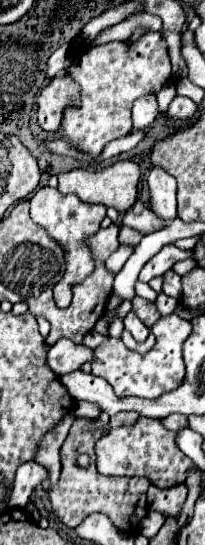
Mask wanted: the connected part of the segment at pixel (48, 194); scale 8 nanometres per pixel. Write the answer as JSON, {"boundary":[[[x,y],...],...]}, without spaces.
{"boundary":[[[40,187],[32,195],[30,205],[32,205],[30,207],[32,221],[36,221],[36,225],[44,227],[48,231],[48,235],[52,239],[56,239],[56,243],[64,251],[66,273],[60,279],[60,283],[56,283],[56,287],[54,287],[54,301],[60,307],[68,307],[72,301],[72,287],[76,283],[88,279],[88,275],[92,275],[92,271],[94,271],[94,259],[92,259],[90,247],[88,247],[88,239],[98,233],[100,223],[106,217],[106,207],[84,203],[76,195],[62,195],[58,189],[52,189],[52,187]]]}

